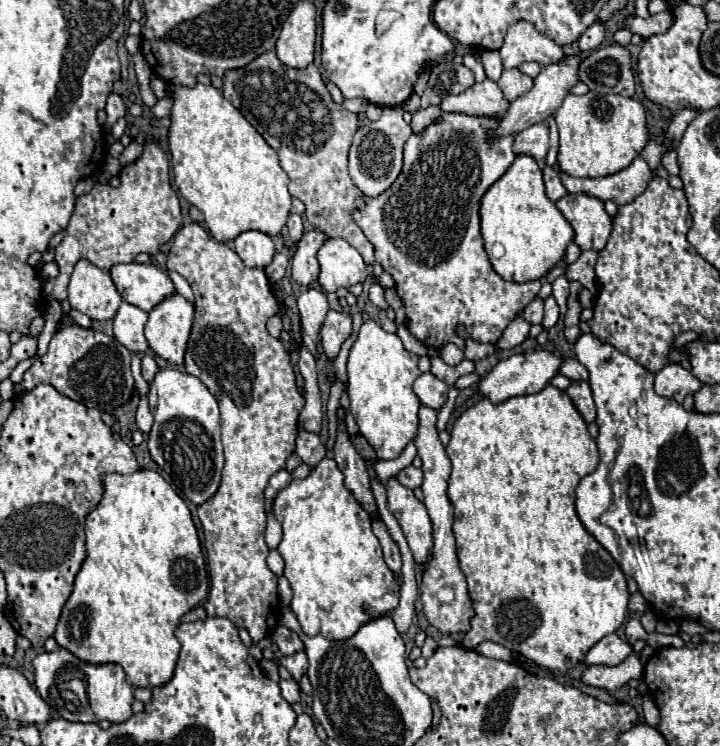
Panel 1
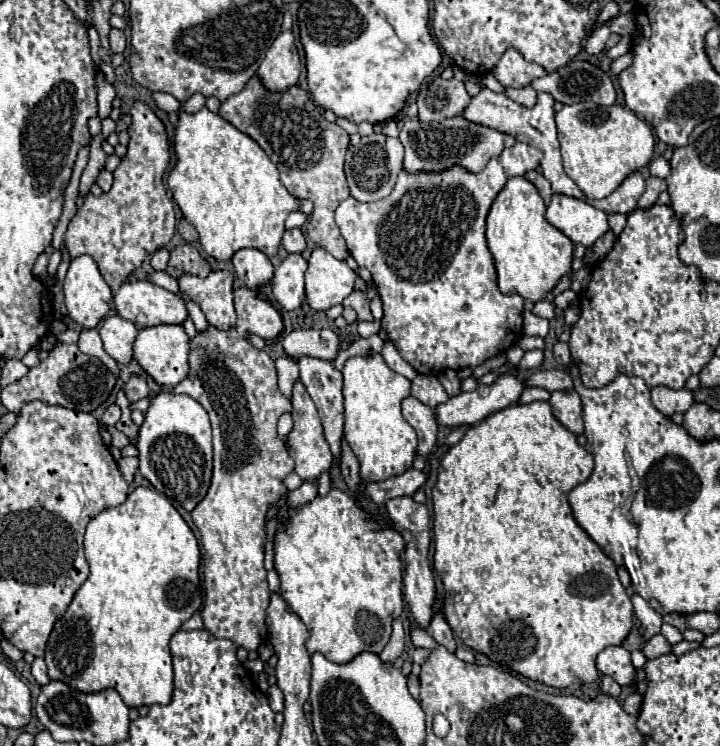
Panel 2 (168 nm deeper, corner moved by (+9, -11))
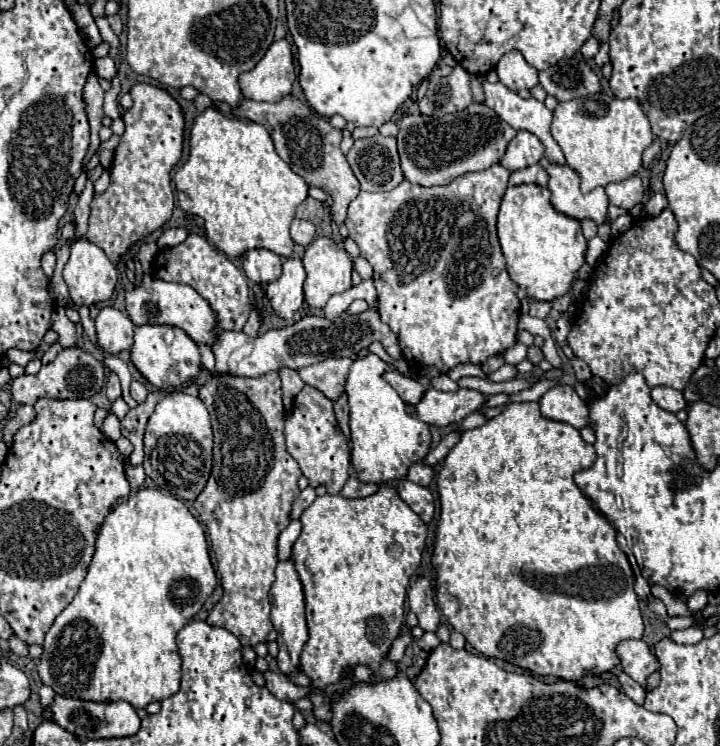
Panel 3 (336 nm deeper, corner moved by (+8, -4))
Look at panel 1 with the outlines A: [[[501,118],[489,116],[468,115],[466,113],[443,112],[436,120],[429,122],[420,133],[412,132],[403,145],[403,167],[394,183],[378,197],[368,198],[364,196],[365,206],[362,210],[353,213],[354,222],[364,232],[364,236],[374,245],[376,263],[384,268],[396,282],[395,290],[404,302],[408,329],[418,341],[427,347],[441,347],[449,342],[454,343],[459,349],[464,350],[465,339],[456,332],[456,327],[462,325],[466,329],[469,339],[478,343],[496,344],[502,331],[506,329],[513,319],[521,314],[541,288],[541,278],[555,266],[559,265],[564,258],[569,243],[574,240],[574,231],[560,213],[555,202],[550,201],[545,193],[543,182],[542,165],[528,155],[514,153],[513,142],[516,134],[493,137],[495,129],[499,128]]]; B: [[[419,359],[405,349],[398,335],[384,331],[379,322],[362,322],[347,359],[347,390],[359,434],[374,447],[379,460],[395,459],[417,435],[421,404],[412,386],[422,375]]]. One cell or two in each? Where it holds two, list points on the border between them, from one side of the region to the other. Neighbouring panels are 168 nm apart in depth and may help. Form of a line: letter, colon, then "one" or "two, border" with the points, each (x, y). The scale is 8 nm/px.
A: two, border (517, 154), (481, 196), (479, 230), (488, 262), (503, 278), (516, 282), (540, 280)
B: one

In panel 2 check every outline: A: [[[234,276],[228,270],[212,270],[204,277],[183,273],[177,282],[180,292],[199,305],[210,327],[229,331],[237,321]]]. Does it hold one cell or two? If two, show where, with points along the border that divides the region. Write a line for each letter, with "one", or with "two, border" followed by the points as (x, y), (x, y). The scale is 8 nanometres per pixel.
A: one

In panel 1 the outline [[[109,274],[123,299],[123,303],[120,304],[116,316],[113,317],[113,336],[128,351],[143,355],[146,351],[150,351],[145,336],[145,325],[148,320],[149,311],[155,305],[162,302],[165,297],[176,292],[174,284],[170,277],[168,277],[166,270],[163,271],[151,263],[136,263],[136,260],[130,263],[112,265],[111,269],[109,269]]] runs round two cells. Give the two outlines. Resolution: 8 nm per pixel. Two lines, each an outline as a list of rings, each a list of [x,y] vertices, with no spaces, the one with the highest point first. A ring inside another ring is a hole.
[[[136,260],[117,263],[109,269],[109,274],[123,302],[146,312],[176,292],[166,270],[151,263],[136,263]]]
[[[121,303],[116,316],[113,317],[113,336],[130,352],[145,354],[149,350],[145,336],[145,325],[149,312],[140,307]]]

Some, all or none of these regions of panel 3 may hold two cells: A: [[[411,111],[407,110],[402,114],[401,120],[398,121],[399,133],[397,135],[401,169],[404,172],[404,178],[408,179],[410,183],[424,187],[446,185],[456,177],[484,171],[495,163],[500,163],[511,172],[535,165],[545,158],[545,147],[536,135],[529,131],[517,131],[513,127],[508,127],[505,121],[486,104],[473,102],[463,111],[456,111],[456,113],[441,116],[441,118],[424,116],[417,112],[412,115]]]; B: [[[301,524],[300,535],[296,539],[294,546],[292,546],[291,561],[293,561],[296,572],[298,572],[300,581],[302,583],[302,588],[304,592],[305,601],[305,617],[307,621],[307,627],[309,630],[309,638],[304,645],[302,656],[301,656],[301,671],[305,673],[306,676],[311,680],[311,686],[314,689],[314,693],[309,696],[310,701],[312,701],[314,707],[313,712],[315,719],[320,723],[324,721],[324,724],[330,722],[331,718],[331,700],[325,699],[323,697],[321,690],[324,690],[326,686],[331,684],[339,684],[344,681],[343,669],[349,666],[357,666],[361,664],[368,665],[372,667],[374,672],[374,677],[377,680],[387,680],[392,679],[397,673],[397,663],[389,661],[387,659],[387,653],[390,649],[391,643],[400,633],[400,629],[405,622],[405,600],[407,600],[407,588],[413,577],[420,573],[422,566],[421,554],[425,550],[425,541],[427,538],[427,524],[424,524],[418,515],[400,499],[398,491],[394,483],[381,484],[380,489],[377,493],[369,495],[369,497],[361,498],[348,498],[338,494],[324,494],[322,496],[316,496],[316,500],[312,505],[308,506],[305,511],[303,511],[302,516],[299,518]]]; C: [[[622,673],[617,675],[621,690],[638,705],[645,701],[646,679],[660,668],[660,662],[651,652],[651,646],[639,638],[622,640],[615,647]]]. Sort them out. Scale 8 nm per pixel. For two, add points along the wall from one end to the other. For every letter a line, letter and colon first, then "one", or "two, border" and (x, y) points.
A: two, border (517, 131), (507, 144), (499, 162)
B: one
C: two, border (622, 672), (625, 672), (646, 690)

